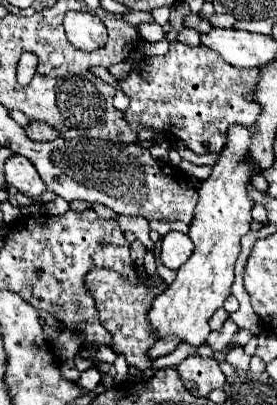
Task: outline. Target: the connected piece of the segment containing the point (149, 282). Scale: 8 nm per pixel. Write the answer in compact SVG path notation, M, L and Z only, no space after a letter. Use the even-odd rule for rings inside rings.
M95 267L87 275L87 287L95 297L95 305L101 317L101 325L111 335L111 349L117 355L123 355L129 367L137 367L139 371L145 371L153 365L153 359L149 357L149 349L157 341L157 335L149 331L147 311L153 303L153 299L159 295L159 291L165 291L169 287L157 273L149 275L145 271L137 271L137 283L131 285L123 275L117 275L117 271L109 271L105 267ZM135 287L135 289L131 289Z

